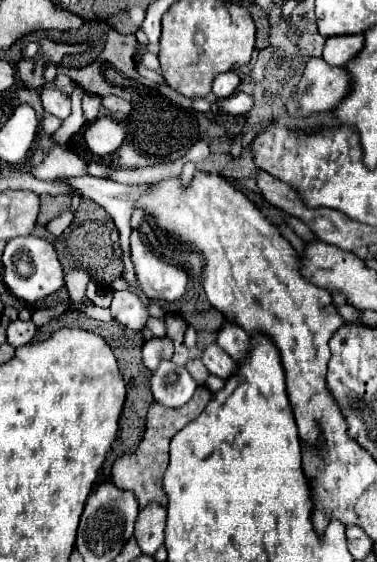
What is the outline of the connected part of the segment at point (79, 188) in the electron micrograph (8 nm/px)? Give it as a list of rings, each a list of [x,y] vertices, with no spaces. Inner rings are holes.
[[[59,176],[59,178],[55,178],[55,180],[57,180],[57,182],[69,184],[71,192],[75,192],[79,198],[85,198],[85,200],[89,198],[89,200],[97,202],[99,206],[103,206],[103,208],[111,214],[111,218],[113,218],[113,222],[115,222],[115,226],[117,226],[117,230],[119,230],[120,246],[123,252],[122,261],[124,269],[121,276],[132,287],[135,287],[137,285],[137,280],[134,265],[130,259],[131,228],[129,228],[129,218],[131,218],[131,214],[133,214],[133,204],[135,204],[137,196],[143,192],[143,186],[117,184],[117,182],[113,182],[113,180],[107,180],[107,178],[93,178],[93,176]]]

